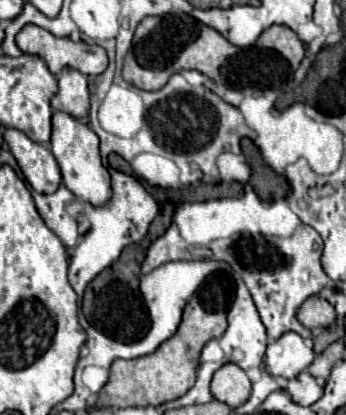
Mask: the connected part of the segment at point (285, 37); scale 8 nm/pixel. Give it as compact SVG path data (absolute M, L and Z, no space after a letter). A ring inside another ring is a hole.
M272 25L262 33L262 47L278 51L292 69L298 69L300 61L304 59L304 43L284 25Z

